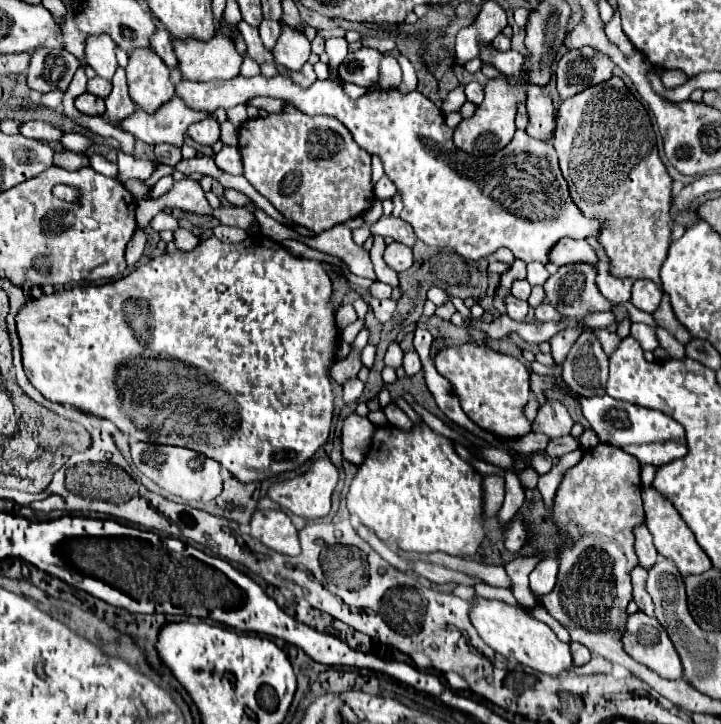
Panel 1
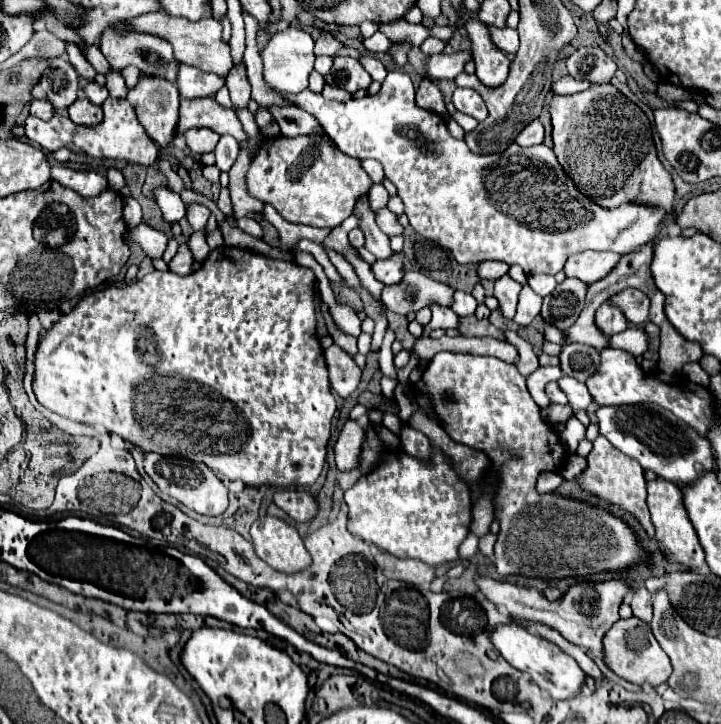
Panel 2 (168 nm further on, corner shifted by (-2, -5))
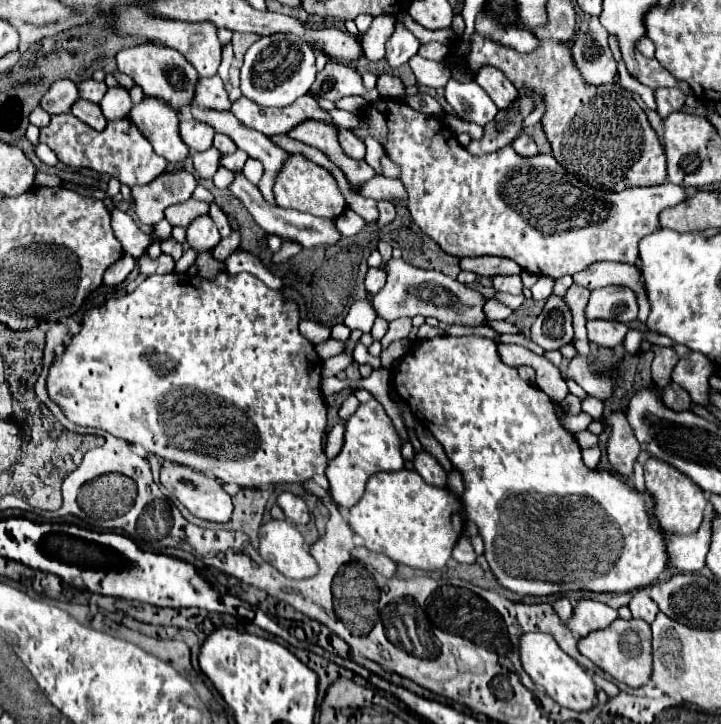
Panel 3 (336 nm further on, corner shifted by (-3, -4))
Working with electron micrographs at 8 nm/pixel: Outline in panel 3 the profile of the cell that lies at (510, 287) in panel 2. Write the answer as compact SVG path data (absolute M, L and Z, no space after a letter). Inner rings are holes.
M495 276L493 278L493 288L497 292L507 292L507 294L523 294L523 284L519 276Z

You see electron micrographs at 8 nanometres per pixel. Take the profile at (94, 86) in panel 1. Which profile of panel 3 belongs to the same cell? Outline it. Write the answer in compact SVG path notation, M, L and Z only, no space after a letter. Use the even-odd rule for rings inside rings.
M83 80L79 84L79 96L89 100L89 102L101 102L103 94L107 92L105 82L97 82L97 80Z

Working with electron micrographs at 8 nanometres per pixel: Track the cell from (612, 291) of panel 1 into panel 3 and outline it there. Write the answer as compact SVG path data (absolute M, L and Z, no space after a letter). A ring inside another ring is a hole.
M589 320L587 322L589 342L595 346L607 346L607 348L621 350L621 342L627 330L629 328L623 322L615 322L615 320Z

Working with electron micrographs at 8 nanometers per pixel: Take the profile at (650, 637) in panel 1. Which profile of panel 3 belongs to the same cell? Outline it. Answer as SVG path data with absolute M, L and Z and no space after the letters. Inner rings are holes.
M617 618L607 628L591 632L579 640L579 650L591 662L595 662L603 672L613 676L619 682L625 682L631 688L641 688L651 682L651 626L643 620L623 620Z

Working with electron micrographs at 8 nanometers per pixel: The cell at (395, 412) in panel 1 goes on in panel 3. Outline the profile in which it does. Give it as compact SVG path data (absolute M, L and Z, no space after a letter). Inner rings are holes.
M425 450L415 452L413 466L427 484L435 484L435 486L445 486L447 484L447 472L429 452L425 452Z

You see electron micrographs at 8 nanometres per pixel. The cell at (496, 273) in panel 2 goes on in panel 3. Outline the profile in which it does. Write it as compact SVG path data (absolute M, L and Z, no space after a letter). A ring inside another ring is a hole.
M483 256L483 258L463 258L461 260L461 270L475 272L477 276L499 276L499 274L521 274L523 270L519 264L511 262L509 258L499 258L499 256Z

